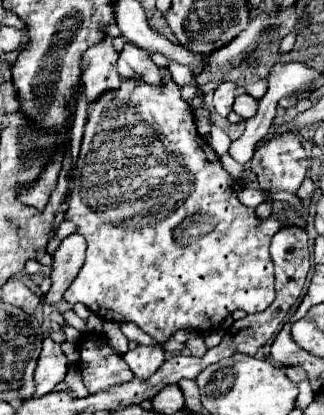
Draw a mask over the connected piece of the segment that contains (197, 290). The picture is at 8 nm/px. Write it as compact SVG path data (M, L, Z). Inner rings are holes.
M162 69L162 73L164 73L164 85L162 87L154 87L154 85L148 85L148 83L136 81L136 79L126 79L118 91L108 91L106 95L102 95L92 105L92 113L88 115L88 123L84 127L82 151L80 151L80 157L78 157L78 165L74 169L74 189L72 189L72 195L70 195L70 209L66 213L66 219L76 223L78 233L82 233L86 237L88 249L86 249L84 267L80 269L74 283L64 293L64 299L70 305L84 303L92 313L96 313L98 317L102 317L106 321L116 321L116 323L132 321L144 333L154 337L158 343L168 341L178 329L194 329L196 333L216 331L220 327L220 323L230 313L234 313L236 309L244 309L246 313L264 311L274 301L274 265L272 265L268 247L270 247L270 241L272 241L274 233L278 233L282 227L286 227L280 213L274 213L270 219L262 221L262 219L256 217L254 209L244 207L238 201L234 185L232 185L234 183L232 177L224 171L224 167L222 167L218 155L212 151L212 147L198 135L196 125L194 125L192 109L190 109L190 105L186 101L182 101L180 87L170 79L168 69ZM120 99L138 99L140 109L136 109L132 105L120 107ZM138 111L148 111L146 113L146 123L144 123L144 119L142 119L142 115Z

